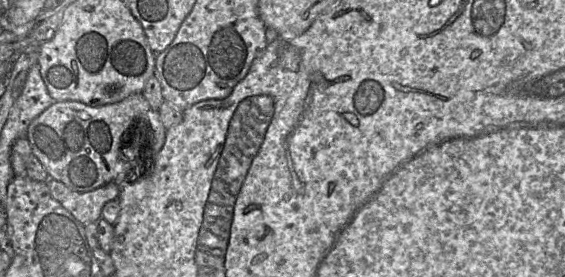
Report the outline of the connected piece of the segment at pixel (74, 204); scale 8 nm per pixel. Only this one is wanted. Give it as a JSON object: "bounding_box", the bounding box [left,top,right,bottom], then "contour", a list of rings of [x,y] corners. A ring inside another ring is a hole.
{"bounding_box":[47,179,121,225],"contour":[[[49,179],[47,186],[51,196],[84,225],[98,222],[103,206],[110,200],[118,199],[121,190],[115,182],[88,192],[73,191],[55,179]]]}

